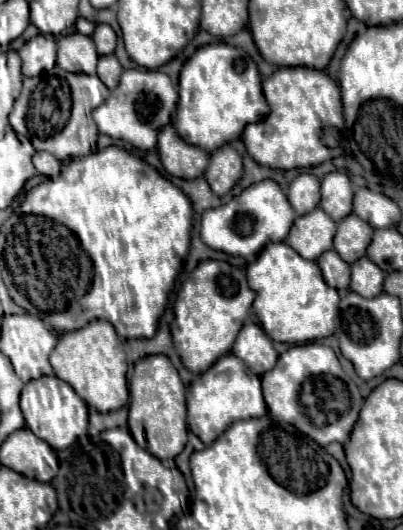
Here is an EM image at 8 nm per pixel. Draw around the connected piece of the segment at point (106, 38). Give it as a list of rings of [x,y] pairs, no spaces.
[[[96,25],[96,31],[92,35],[98,55],[110,55],[116,49],[116,33],[110,25]]]

